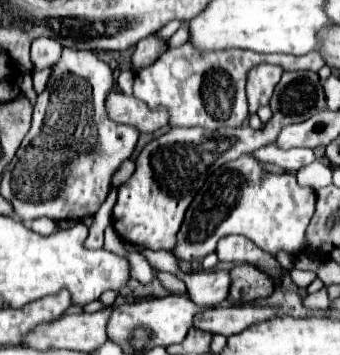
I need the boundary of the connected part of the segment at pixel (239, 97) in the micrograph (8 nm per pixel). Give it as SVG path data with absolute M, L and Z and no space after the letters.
M190 43L178 49L168 49L156 63L142 69L134 77L134 97L144 101L150 109L166 107L170 127L240 127L248 119L246 79L250 69L262 63L280 65L284 71L320 71L324 67L322 57L312 51L308 55L262 55L242 49L230 49L228 53L204 53L200 55Z

